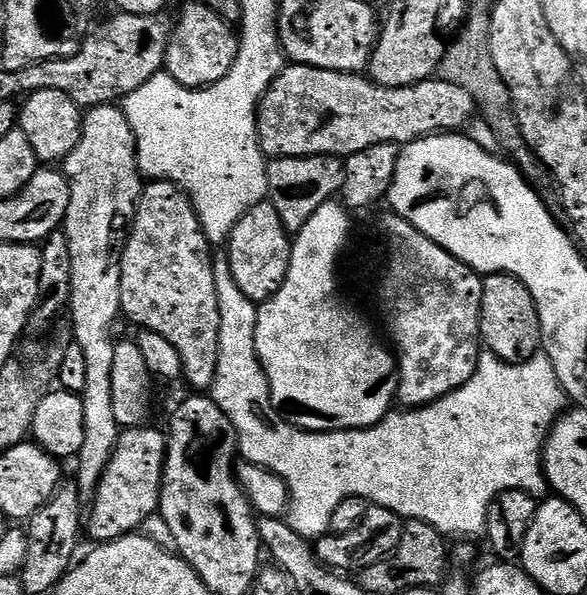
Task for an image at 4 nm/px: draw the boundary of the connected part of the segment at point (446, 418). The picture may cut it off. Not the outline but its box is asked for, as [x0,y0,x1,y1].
[211,252,567,540]

